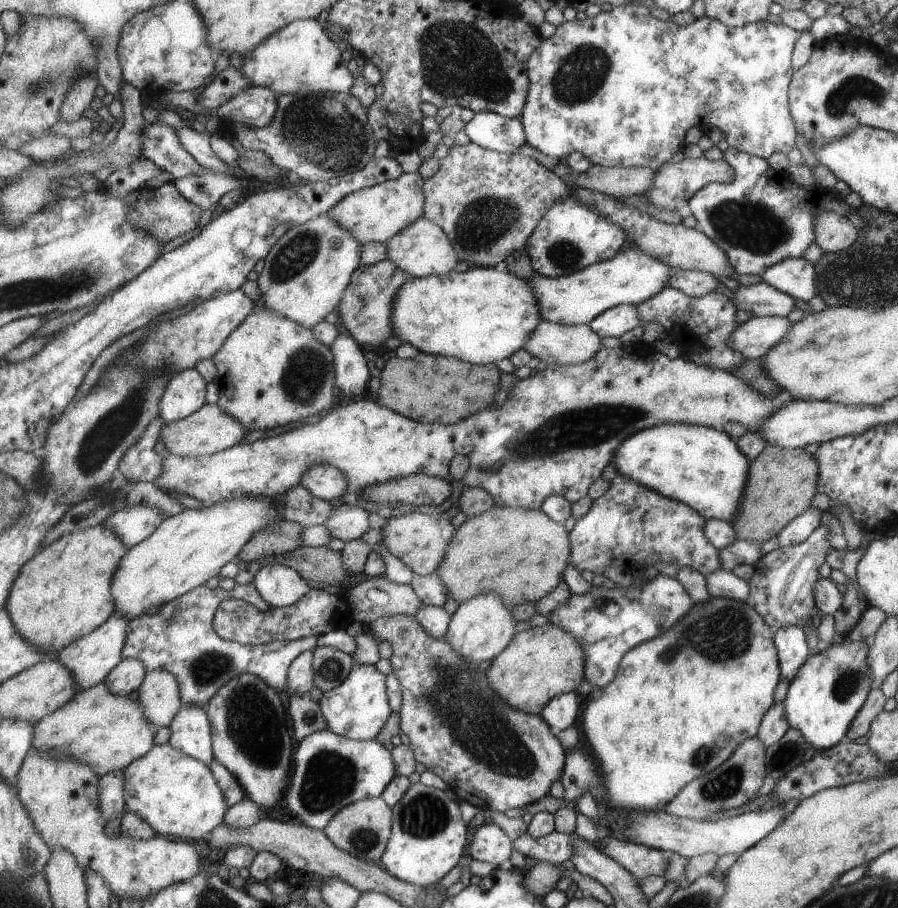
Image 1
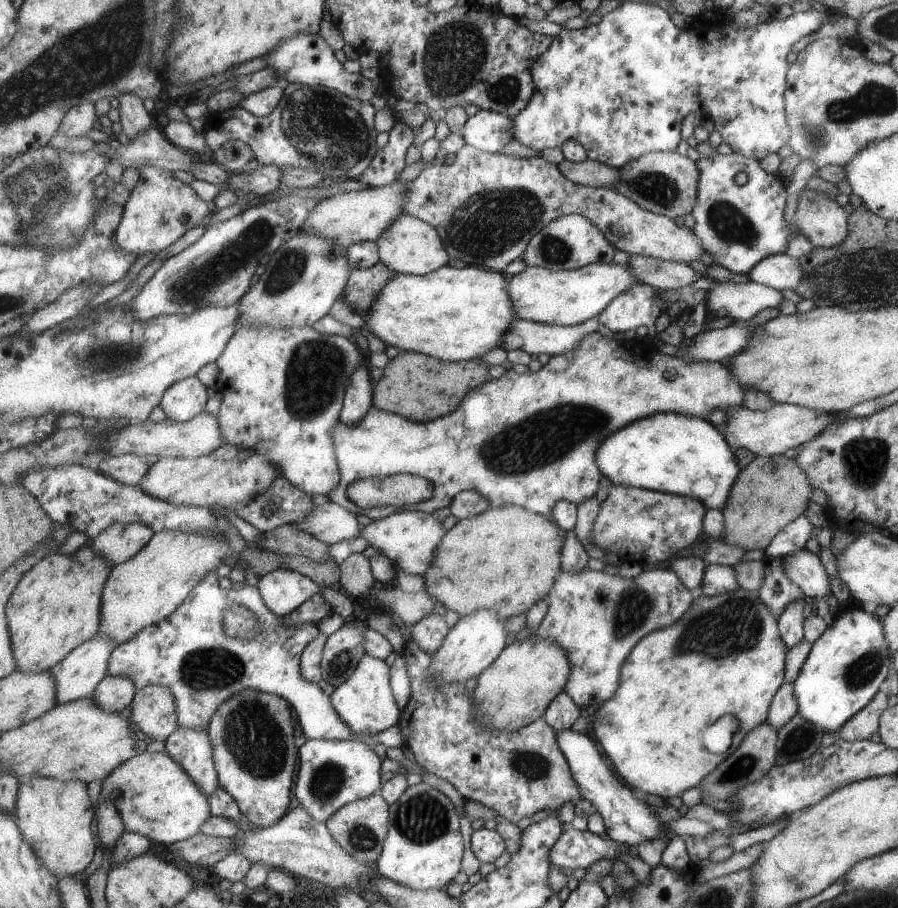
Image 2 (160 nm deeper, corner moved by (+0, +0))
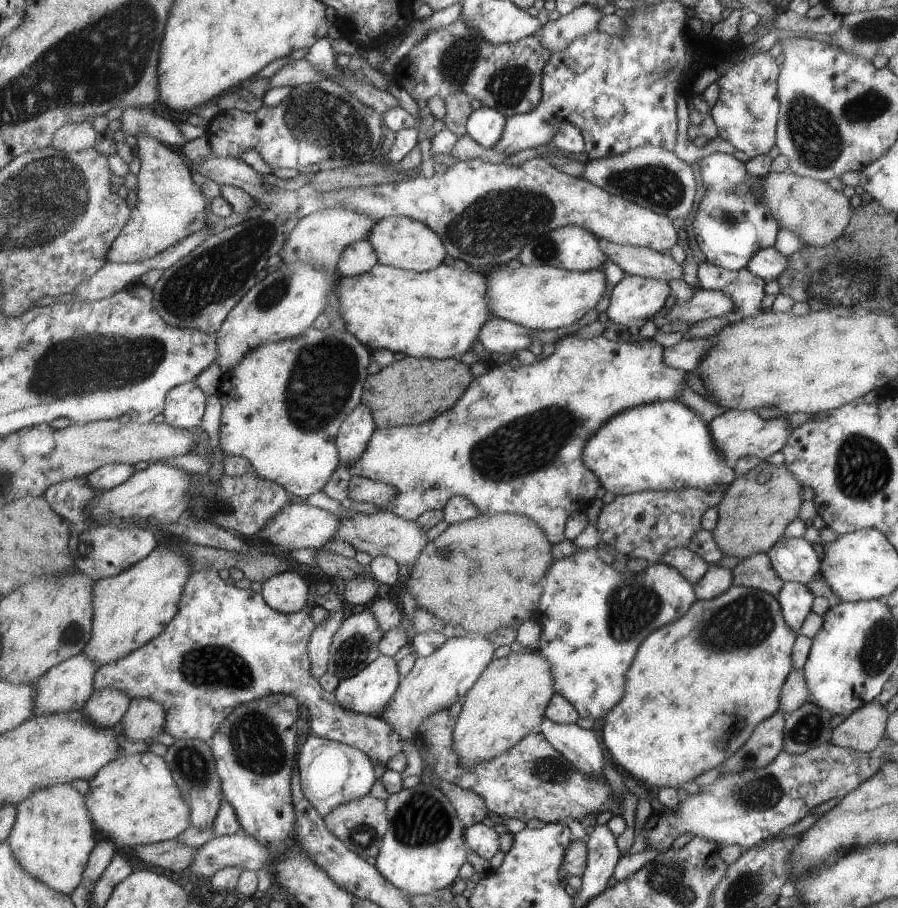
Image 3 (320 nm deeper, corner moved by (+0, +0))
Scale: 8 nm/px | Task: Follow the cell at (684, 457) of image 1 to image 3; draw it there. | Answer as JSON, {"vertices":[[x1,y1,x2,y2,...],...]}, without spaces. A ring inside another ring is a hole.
{"vertices":[[678,400,641,403,637,407,615,415,595,433,586,444,584,452,586,465,601,480,603,488,615,495,628,495,641,491,677,490,682,488,719,487,723,492,734,478,734,470,729,468,718,452,711,438,707,424,695,418,694,411]]}

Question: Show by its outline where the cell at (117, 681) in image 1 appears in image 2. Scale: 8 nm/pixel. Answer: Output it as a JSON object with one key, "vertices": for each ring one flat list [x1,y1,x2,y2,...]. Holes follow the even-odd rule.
{"vertices":[[107,675,93,692,93,698,107,712,119,713,131,706,138,689,137,683,131,677]]}

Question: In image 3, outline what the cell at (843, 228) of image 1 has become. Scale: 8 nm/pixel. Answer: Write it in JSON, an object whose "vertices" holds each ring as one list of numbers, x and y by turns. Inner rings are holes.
{"vertices":[[769,170,760,178,762,195,760,200,777,221,779,229,795,233,803,245,823,247,837,239,849,220,849,199,841,191,831,189,826,181,818,181,795,173,773,173]]}

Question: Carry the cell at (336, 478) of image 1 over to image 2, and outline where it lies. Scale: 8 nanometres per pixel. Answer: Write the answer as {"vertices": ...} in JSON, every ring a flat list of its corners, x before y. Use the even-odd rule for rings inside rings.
{"vertices":[[253,325,239,327,225,352,216,360,220,366,222,405,218,416,224,442,238,447,242,454,262,453,297,488,307,494,326,497,342,479,334,445,335,426,340,423,347,389,353,373,367,358,345,336,324,335,313,327]]}

